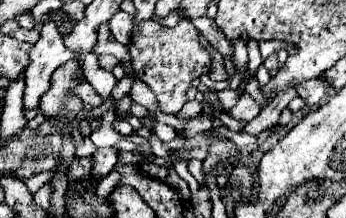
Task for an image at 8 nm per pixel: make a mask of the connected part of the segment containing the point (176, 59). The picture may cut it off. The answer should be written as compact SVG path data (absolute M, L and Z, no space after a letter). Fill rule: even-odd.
M182 17L170 29L162 27L152 19L136 23L128 49L132 55L132 67L156 95L158 109L162 113L178 113L186 103L186 91L192 85L192 81L200 75L214 71L212 55L198 43L198 31L186 17Z

